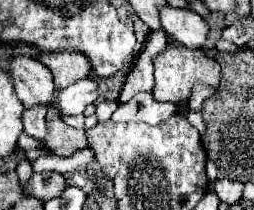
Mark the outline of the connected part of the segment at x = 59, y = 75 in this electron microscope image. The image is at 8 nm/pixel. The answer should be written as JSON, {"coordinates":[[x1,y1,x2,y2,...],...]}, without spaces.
{"coordinates":[[26,47,28,55,44,63,52,75,54,75,54,85,56,91,68,87,70,83,78,79,86,79,90,75,90,63,82,53,76,51,56,51,56,53,46,53,40,51,38,47]]}

